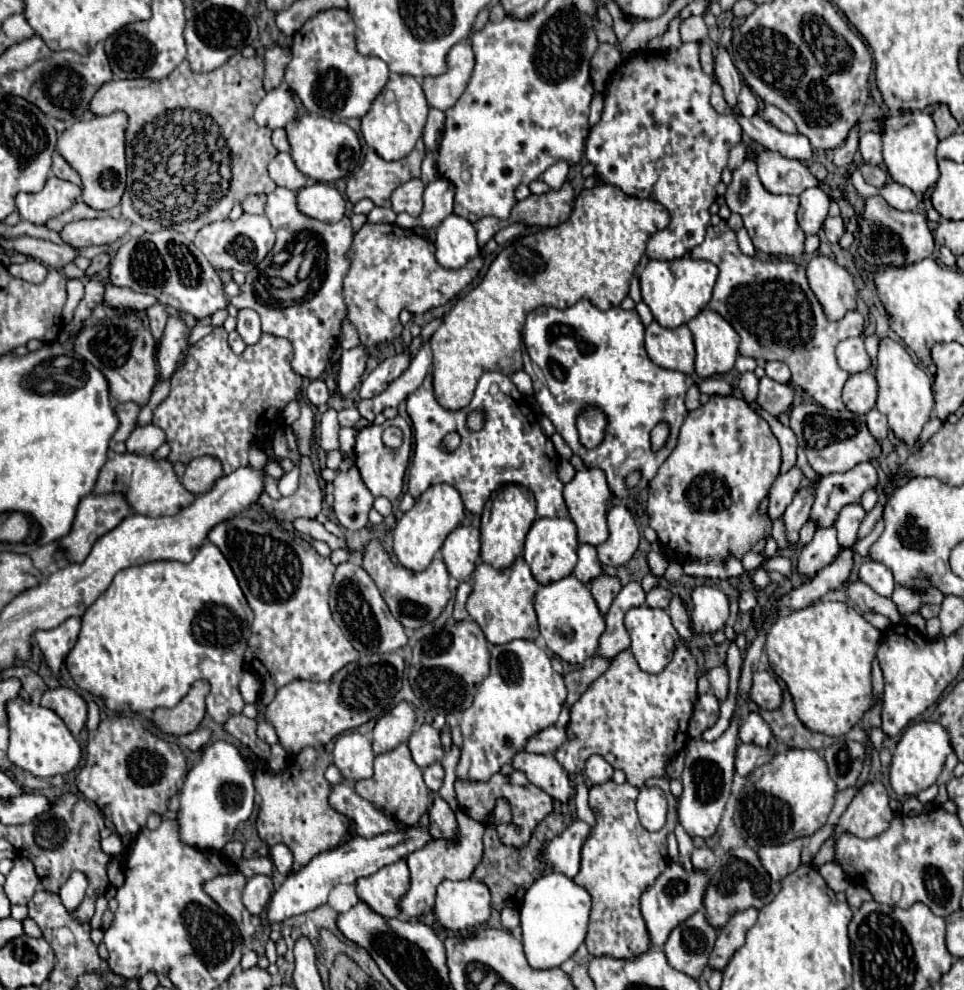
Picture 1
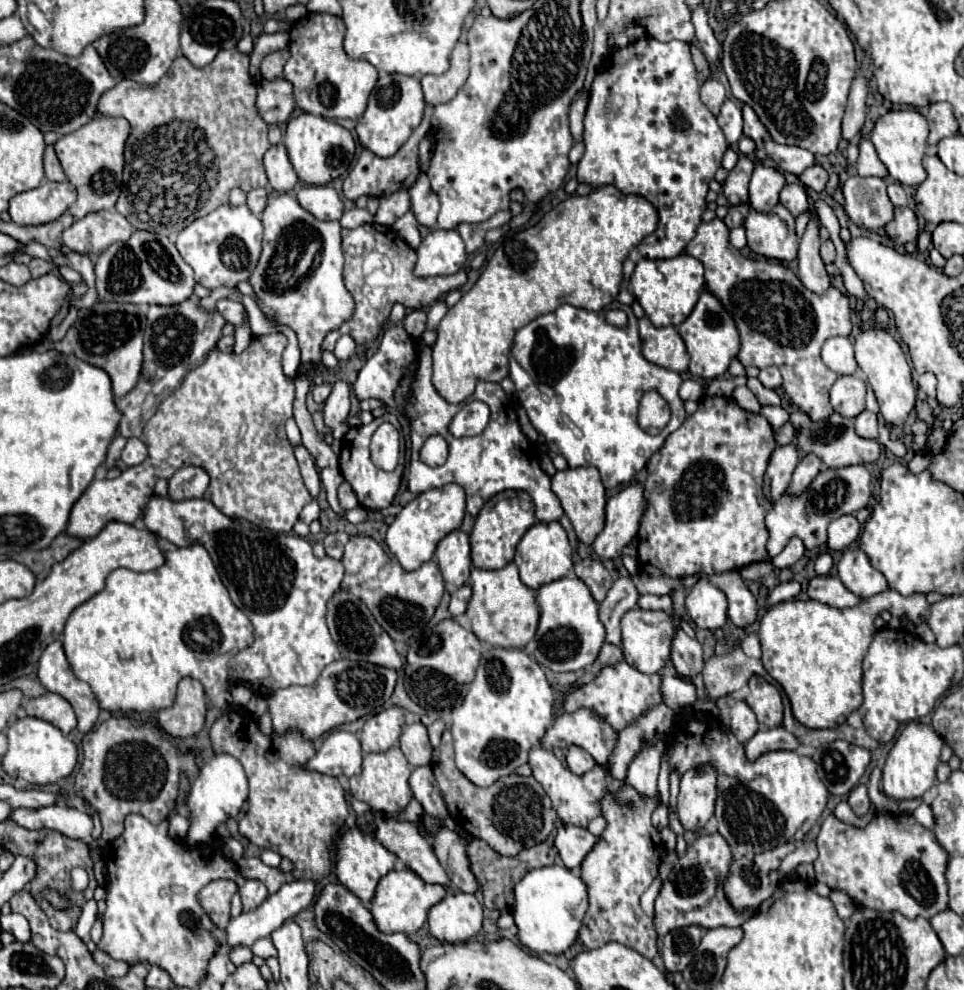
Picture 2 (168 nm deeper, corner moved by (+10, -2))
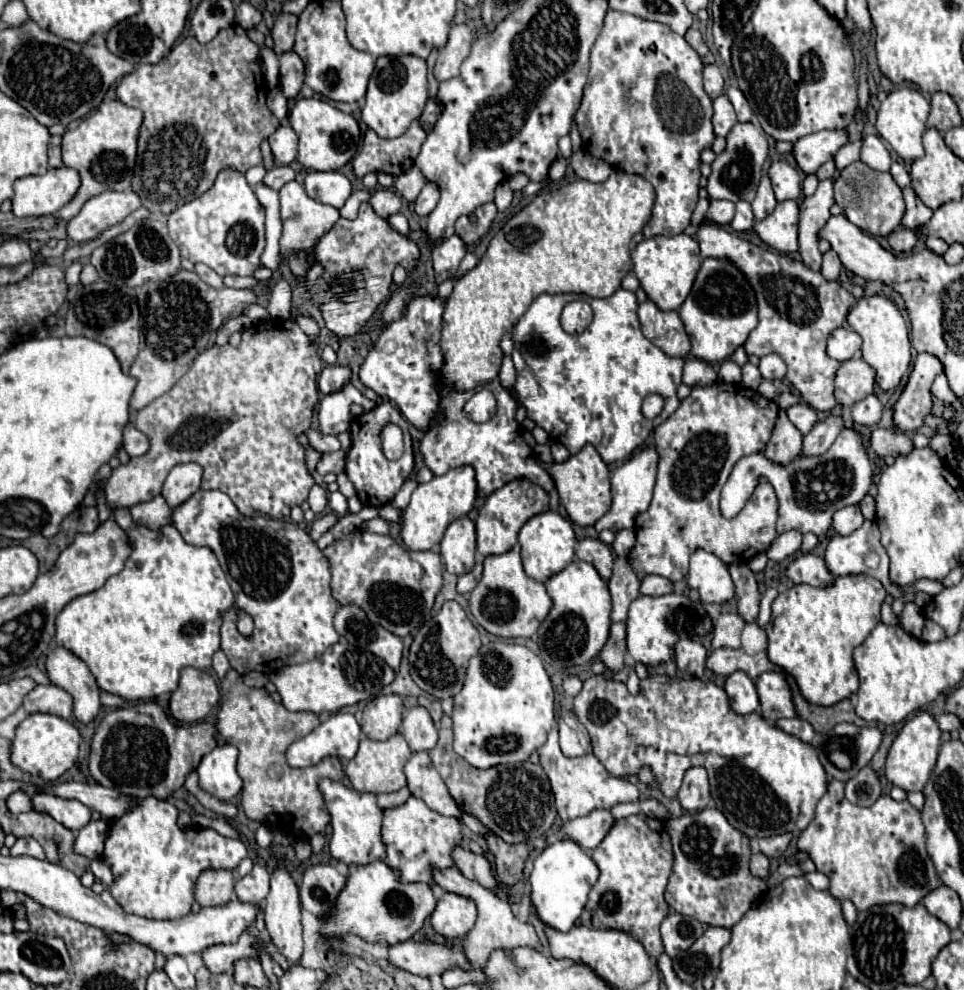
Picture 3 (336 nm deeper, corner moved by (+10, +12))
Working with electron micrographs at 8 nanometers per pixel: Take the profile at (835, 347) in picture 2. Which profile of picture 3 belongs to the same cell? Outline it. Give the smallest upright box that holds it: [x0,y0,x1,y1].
[826,327,862,363]

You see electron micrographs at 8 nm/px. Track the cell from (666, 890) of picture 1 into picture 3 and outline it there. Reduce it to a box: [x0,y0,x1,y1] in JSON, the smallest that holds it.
[666,809,766,927]

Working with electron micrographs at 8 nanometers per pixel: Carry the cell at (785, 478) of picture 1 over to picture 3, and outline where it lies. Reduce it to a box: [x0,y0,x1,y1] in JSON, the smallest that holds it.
[764,411,802,463]

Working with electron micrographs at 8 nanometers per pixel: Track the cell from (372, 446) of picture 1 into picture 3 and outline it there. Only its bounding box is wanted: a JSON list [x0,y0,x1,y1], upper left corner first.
[346,399,414,507]

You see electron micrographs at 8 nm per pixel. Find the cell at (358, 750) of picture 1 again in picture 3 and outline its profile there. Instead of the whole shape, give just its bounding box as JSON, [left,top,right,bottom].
[286,713,360,767]

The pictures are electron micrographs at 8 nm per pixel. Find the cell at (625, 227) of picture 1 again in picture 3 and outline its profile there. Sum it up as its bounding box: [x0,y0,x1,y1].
[440,169,656,389]

